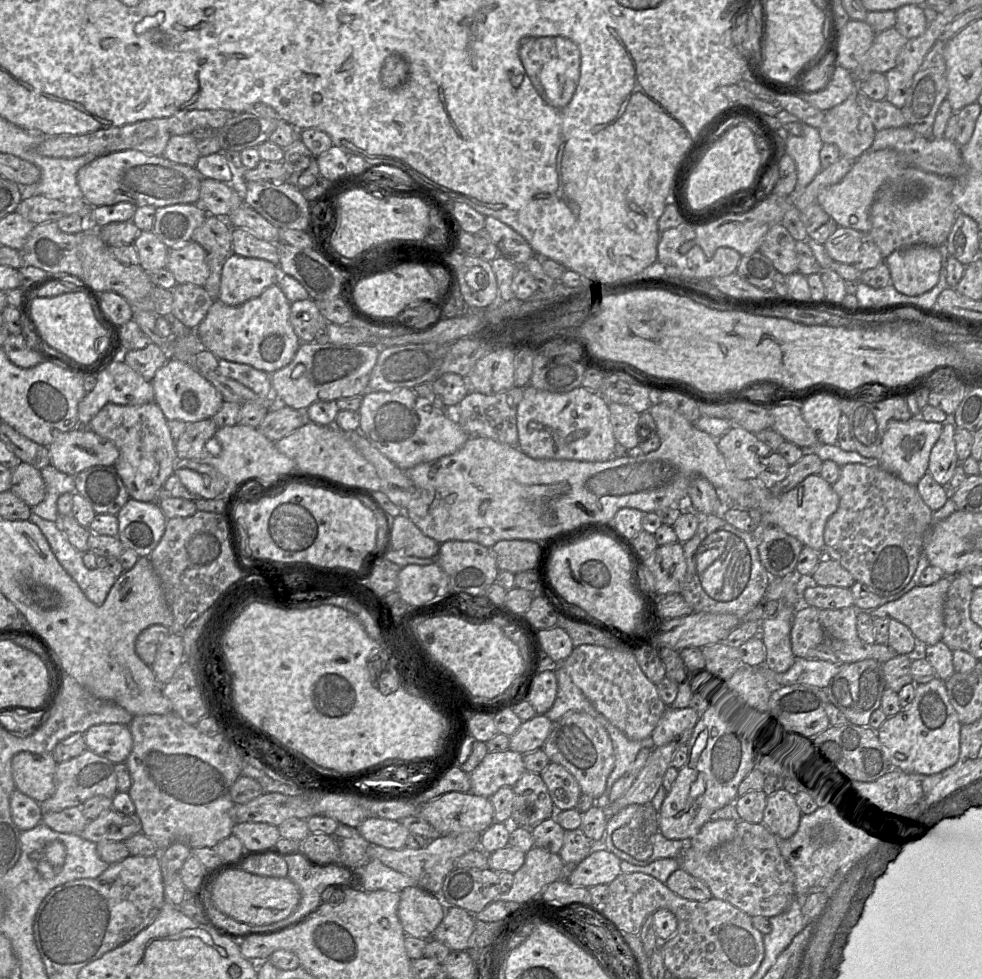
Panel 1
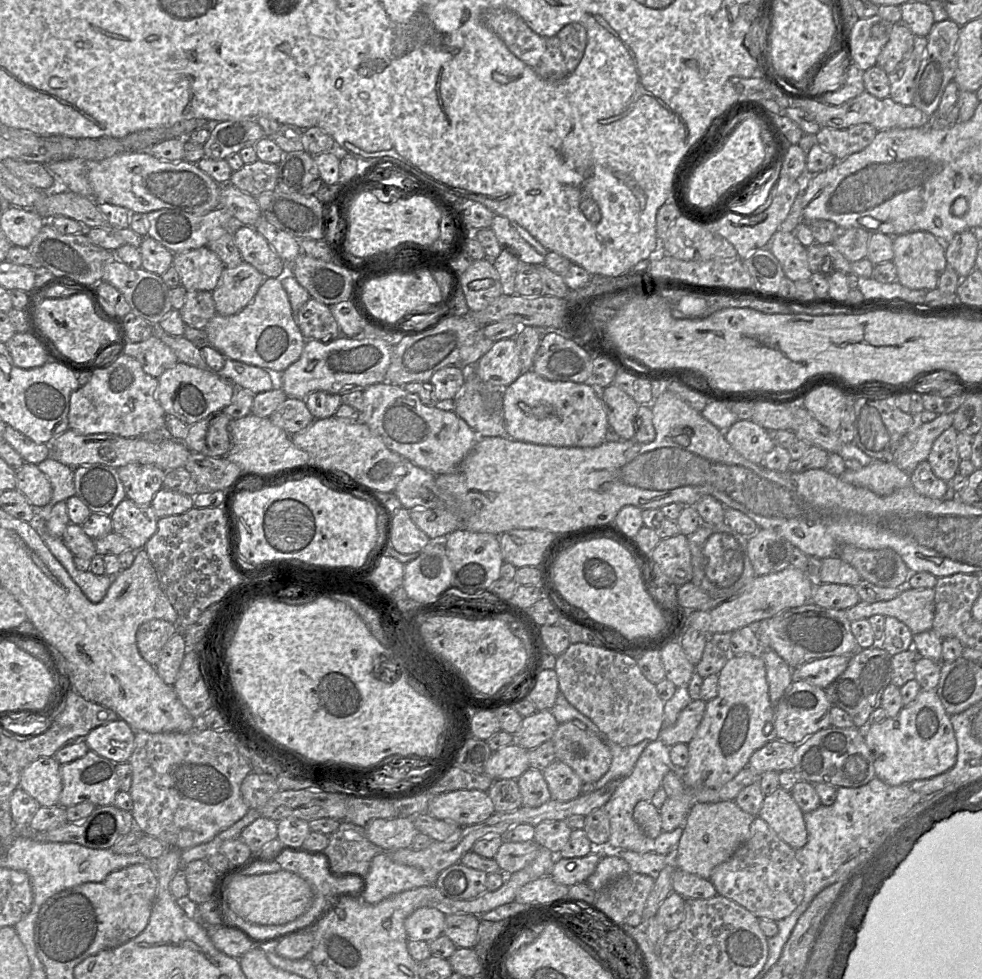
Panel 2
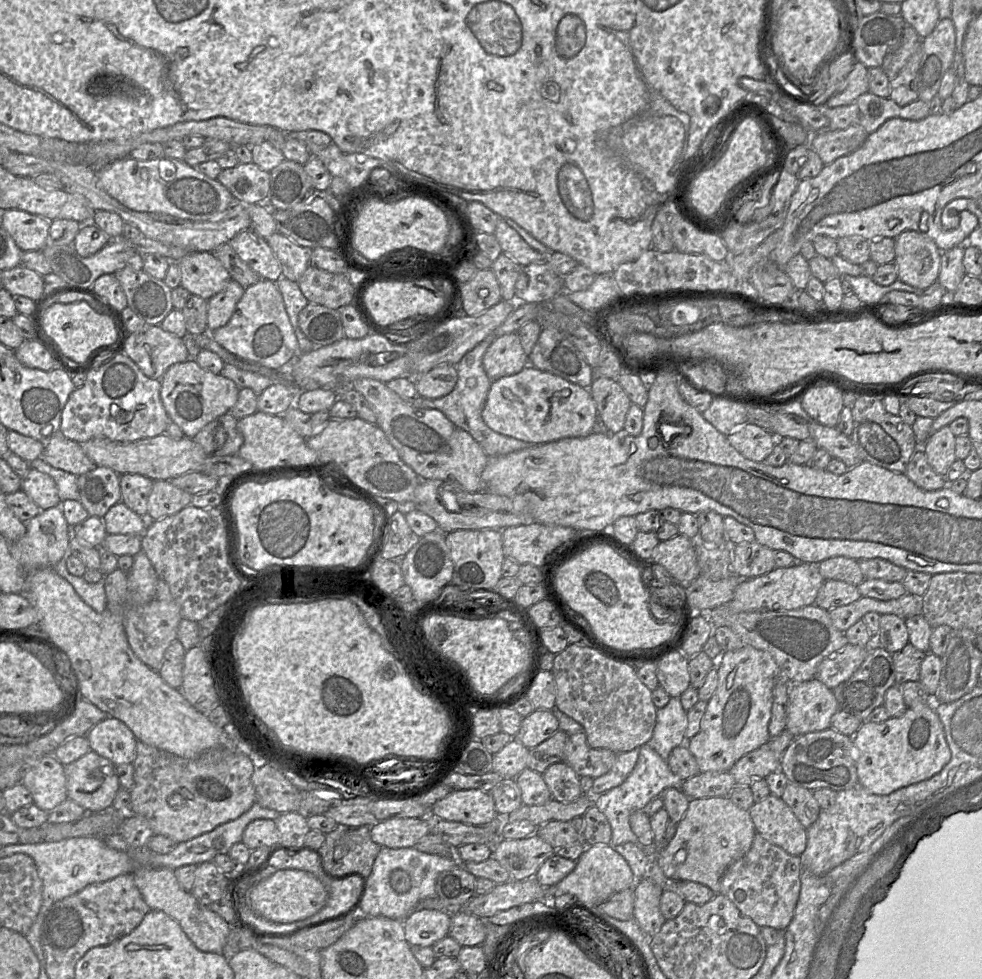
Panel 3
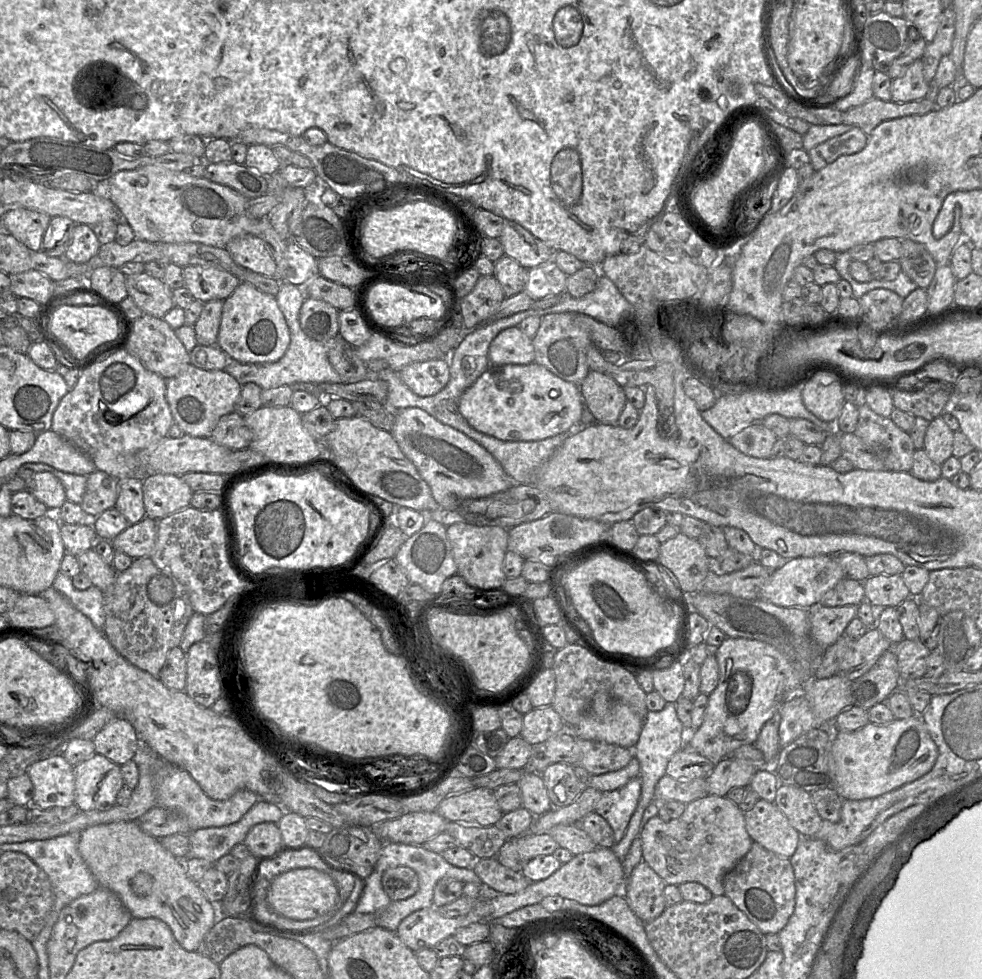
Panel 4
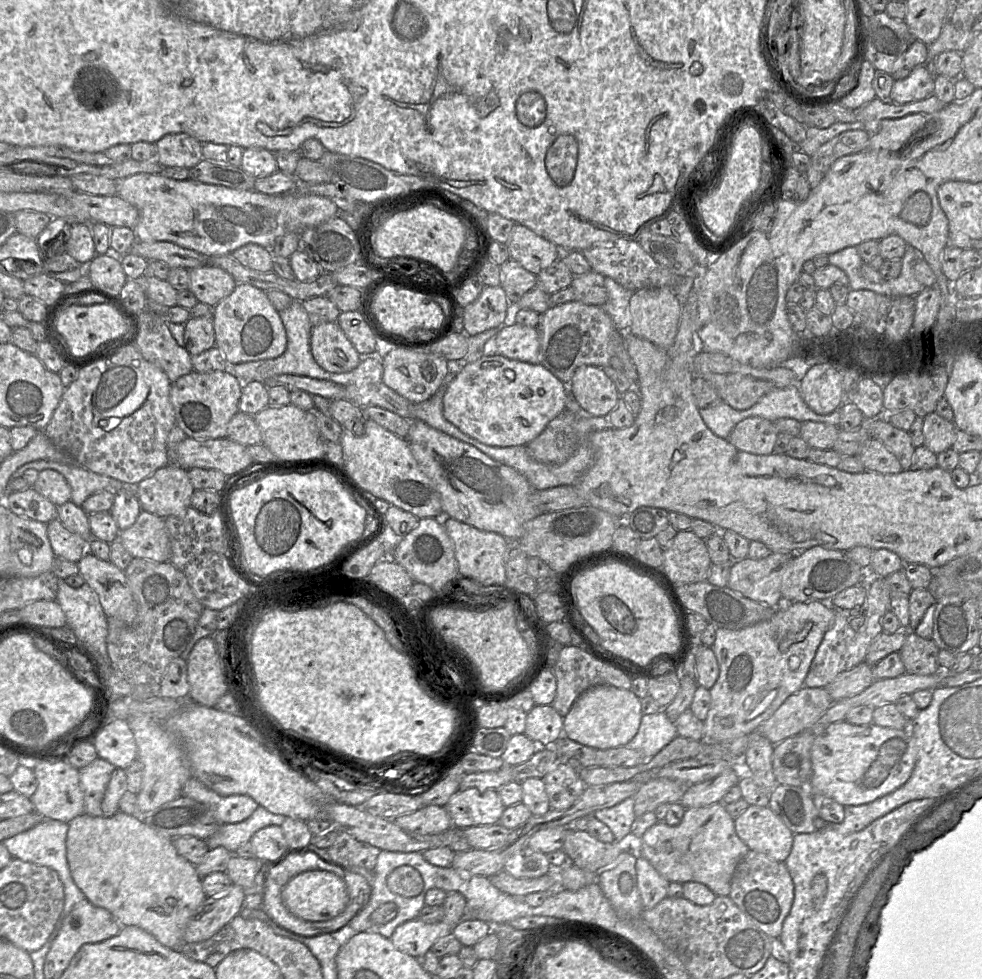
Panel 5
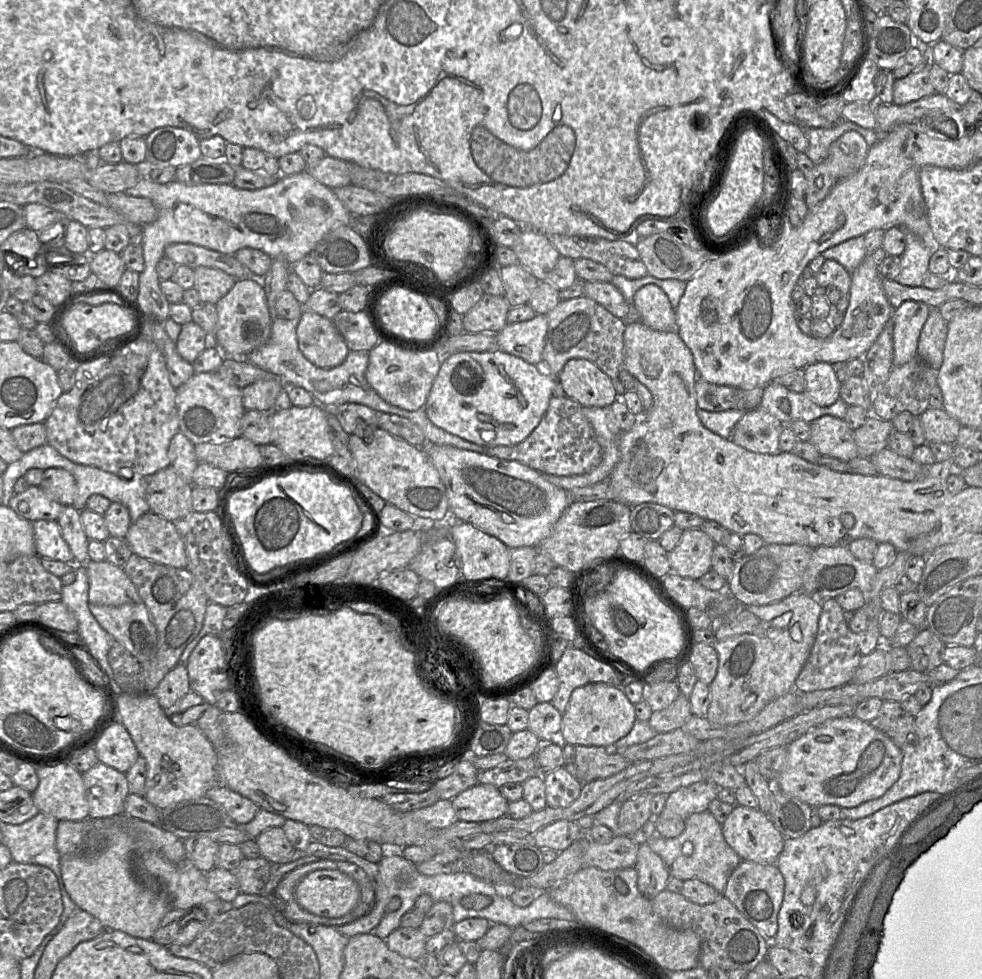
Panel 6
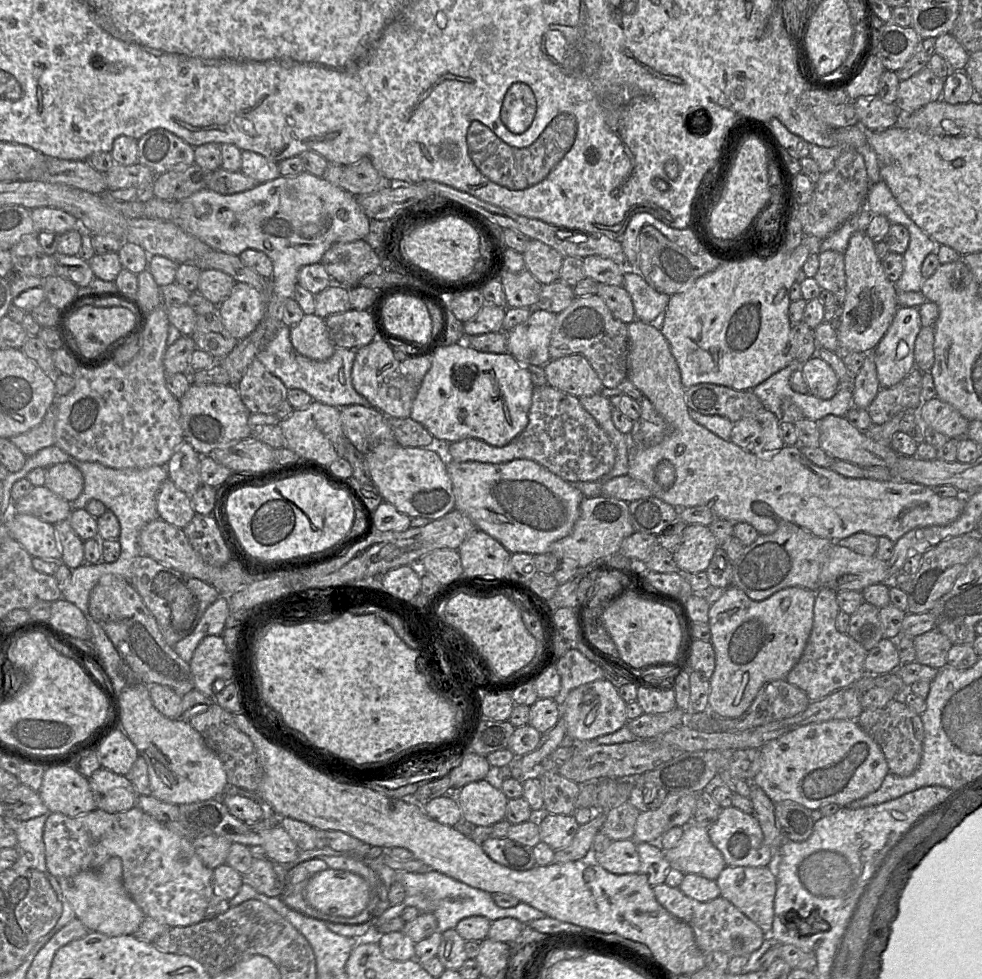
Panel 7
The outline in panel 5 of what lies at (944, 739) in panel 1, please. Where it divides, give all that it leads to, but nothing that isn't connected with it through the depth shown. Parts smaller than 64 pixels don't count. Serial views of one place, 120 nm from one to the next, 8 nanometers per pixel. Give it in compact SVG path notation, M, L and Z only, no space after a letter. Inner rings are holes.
M845 720L829 724L818 731L811 748L812 777L809 791L832 798L843 806L874 801L903 785L911 776L917 759L917 749L909 729L898 730L874 723L855 725Z

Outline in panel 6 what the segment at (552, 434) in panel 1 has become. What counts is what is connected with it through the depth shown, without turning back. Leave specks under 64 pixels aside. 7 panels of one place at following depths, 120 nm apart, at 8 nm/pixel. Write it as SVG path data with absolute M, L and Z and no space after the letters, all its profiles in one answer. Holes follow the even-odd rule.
M498 348L484 352L458 352L443 356L425 403L425 411L435 426L469 442L482 447L513 446L524 441L538 426L556 393L556 378L541 366Z

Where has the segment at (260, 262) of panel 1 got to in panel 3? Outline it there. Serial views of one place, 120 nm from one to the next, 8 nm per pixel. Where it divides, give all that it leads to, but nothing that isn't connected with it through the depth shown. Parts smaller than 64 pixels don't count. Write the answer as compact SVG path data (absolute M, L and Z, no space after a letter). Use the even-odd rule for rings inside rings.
M231 279L220 292L208 299L207 326L209 332L229 322L244 291L243 286Z

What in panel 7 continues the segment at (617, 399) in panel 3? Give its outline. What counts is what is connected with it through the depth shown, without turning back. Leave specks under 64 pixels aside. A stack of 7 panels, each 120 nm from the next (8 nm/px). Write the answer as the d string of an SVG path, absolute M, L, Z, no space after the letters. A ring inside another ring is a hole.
M581 354L551 359L543 368L548 385L578 398L600 394L604 388L597 372Z

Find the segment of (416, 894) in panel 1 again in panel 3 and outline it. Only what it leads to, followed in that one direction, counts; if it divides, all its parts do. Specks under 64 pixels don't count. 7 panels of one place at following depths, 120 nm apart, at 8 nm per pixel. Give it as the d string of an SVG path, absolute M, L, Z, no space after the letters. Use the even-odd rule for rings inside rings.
M415 910L404 921L404 932L411 946L432 947L449 934L451 913L446 910Z

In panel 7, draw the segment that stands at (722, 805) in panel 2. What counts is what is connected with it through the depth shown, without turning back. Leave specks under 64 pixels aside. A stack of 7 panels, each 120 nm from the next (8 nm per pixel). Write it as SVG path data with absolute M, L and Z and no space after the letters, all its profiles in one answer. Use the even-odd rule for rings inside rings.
M694 823L684 828L684 834L675 847L663 851L670 866L684 874L698 874L716 880L726 867L721 852L710 840L708 827Z

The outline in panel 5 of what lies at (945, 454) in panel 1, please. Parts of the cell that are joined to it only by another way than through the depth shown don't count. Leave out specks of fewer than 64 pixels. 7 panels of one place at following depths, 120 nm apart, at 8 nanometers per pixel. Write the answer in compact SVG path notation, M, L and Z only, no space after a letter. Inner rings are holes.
M935 411L923 418L923 446L936 455L952 447L956 440L956 432L954 422L944 419Z

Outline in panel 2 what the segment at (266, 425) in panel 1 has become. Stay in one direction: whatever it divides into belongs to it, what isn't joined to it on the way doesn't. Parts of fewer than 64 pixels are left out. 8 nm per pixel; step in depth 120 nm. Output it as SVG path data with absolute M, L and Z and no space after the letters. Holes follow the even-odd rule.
M287 398L269 418L290 435L305 430L315 420L305 399L296 398Z

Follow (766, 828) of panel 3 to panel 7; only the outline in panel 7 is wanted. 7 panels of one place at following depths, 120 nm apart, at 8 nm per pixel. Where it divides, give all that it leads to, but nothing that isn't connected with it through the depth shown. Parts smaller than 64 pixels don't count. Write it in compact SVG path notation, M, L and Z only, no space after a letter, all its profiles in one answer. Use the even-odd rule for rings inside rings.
M730 806L723 808L715 823L708 827L708 834L713 845L721 852L726 866L773 866L773 850L766 844L758 820L753 814Z

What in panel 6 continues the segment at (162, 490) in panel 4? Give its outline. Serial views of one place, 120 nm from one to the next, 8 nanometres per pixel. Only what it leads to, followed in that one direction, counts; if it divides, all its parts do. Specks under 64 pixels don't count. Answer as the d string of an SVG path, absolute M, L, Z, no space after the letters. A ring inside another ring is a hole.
M172 467L147 478L146 501L150 511L174 522L192 512L193 485L186 483Z

